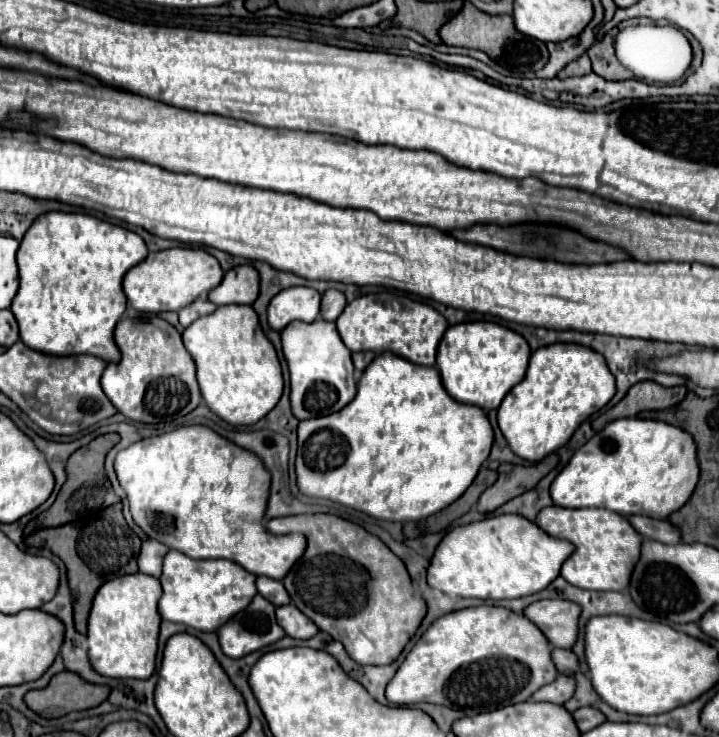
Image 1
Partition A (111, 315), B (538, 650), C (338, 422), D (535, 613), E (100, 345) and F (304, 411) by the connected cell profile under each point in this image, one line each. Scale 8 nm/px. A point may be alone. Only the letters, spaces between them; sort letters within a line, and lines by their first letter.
A E
B
C
D
F

